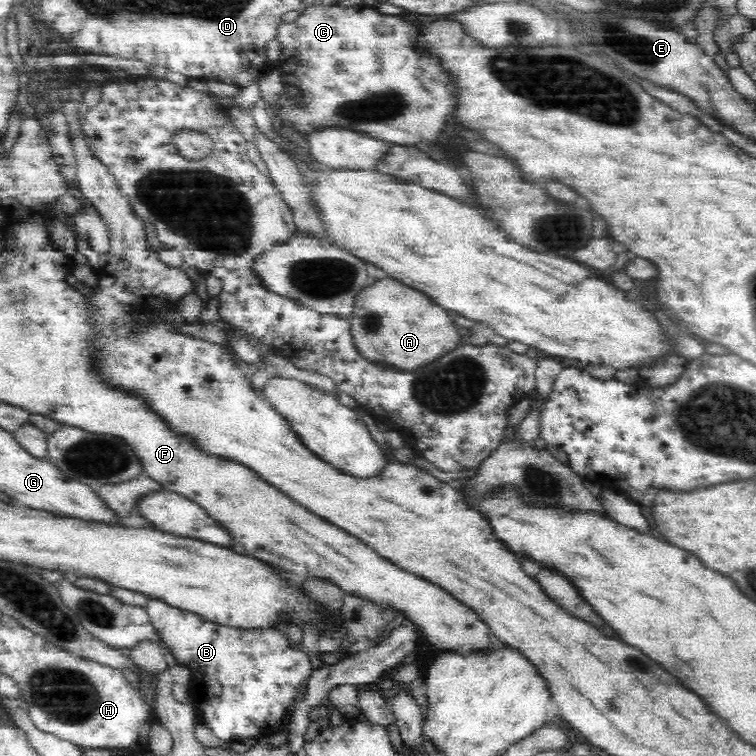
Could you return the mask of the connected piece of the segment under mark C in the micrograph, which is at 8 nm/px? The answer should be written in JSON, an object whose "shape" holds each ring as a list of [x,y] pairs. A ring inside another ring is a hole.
{"shape":[[[312,4],[306,10],[300,12],[300,16],[294,22],[281,22],[278,24],[276,39],[280,45],[280,56],[278,61],[274,62],[276,66],[272,66],[272,72],[280,72],[283,90],[280,92],[280,99],[277,102],[268,101],[267,110],[273,118],[275,124],[288,124],[292,126],[298,134],[302,134],[304,138],[310,140],[312,136],[317,135],[322,130],[346,130],[354,132],[359,136],[368,136],[373,140],[388,144],[414,144],[418,140],[434,140],[438,138],[440,130],[443,130],[444,122],[448,120],[452,108],[454,108],[454,97],[450,95],[448,83],[446,83],[445,74],[435,60],[431,58],[421,58],[414,51],[415,31],[410,23],[402,21],[397,16],[381,15],[375,8],[366,7],[363,5],[348,7],[338,6],[338,4],[330,4],[330,6],[322,6],[322,4]]]}

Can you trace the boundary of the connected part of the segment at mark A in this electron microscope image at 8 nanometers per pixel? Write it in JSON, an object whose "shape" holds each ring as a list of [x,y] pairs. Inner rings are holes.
{"shape":[[[380,280],[356,296],[348,323],[352,343],[362,359],[378,367],[415,373],[461,346],[458,326],[454,326],[450,318],[452,316],[426,294],[398,280]]]}

